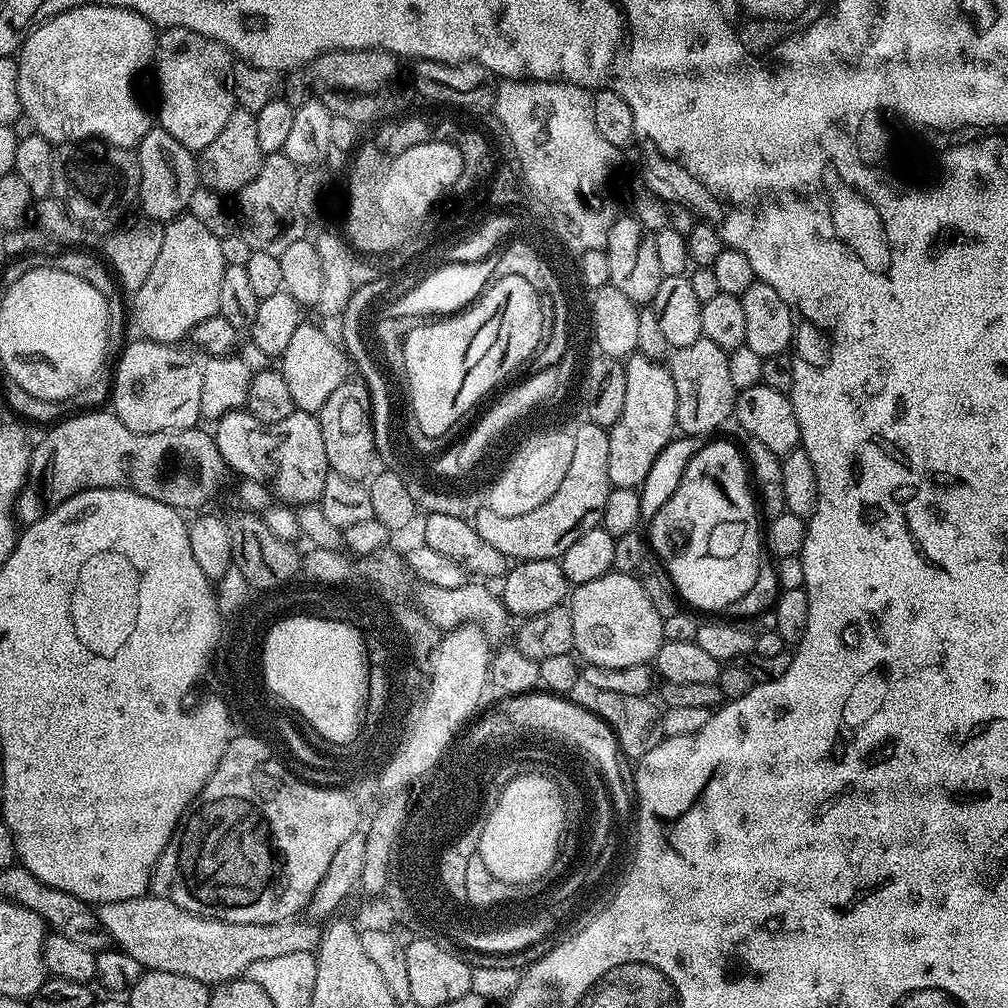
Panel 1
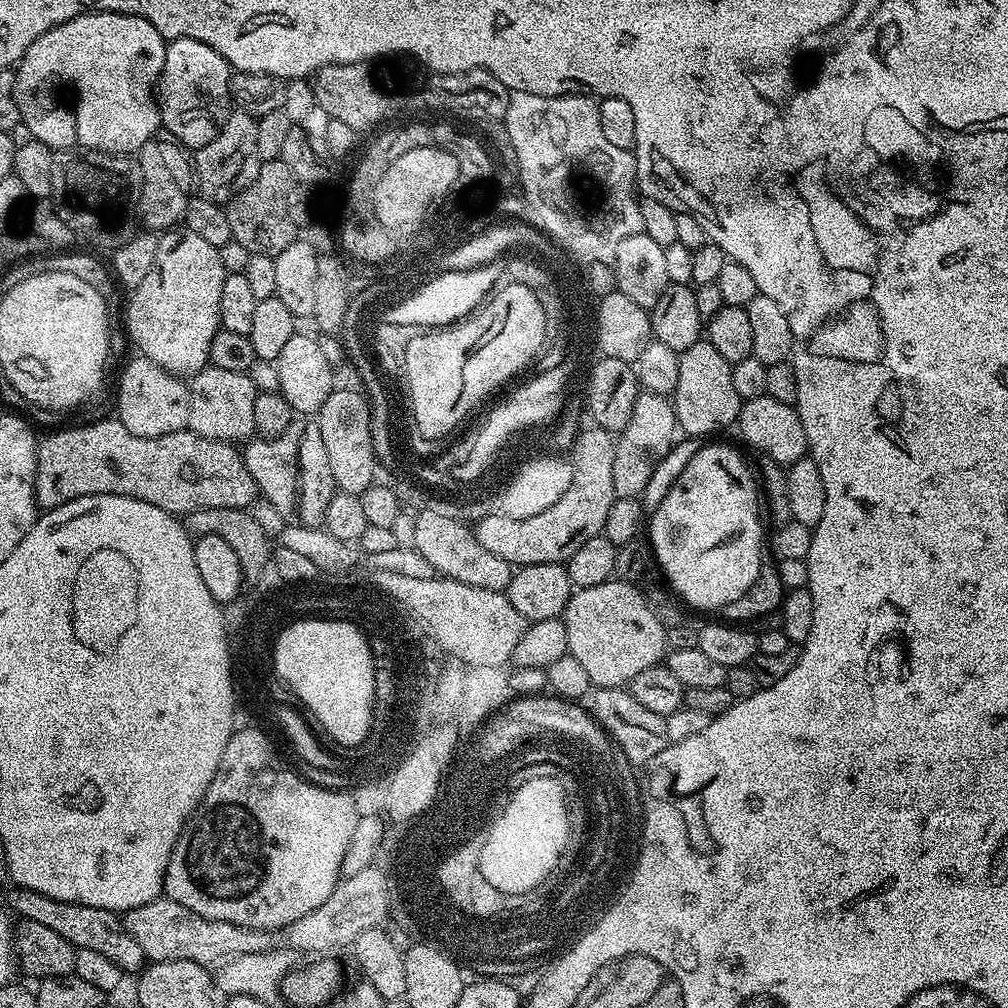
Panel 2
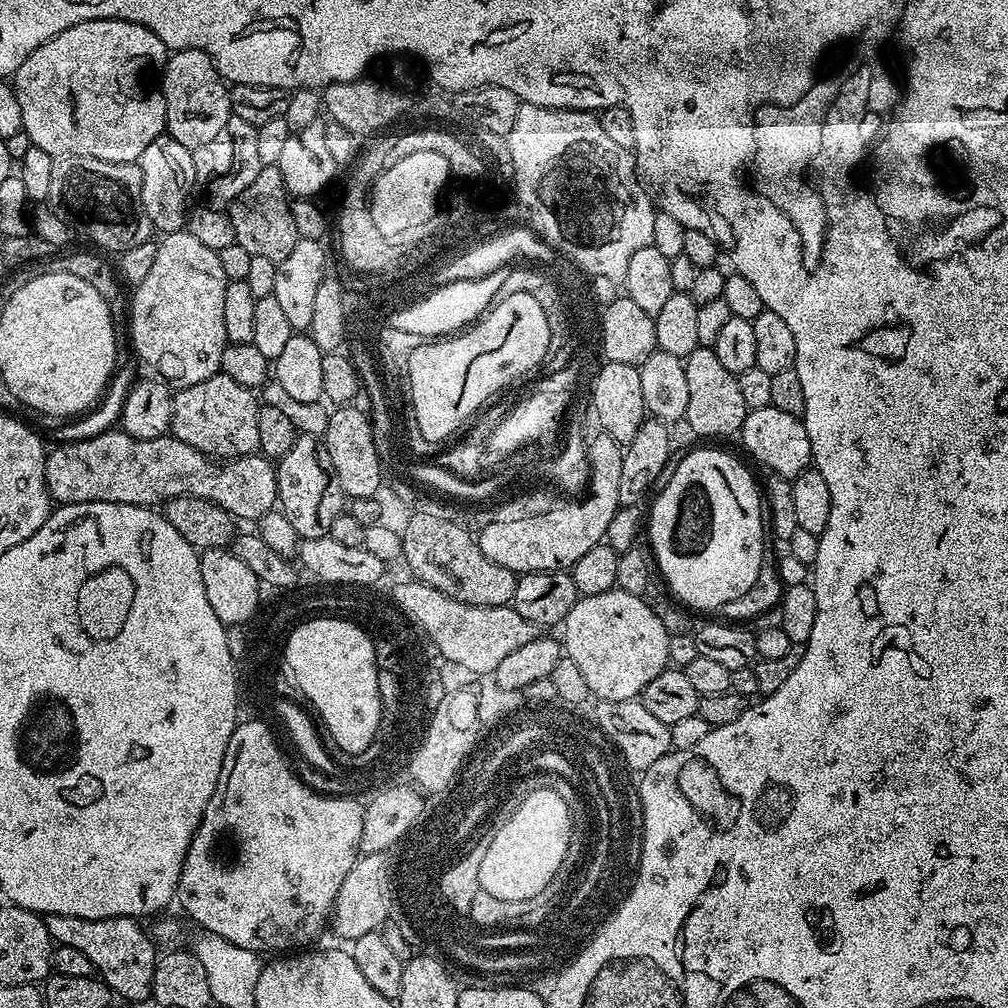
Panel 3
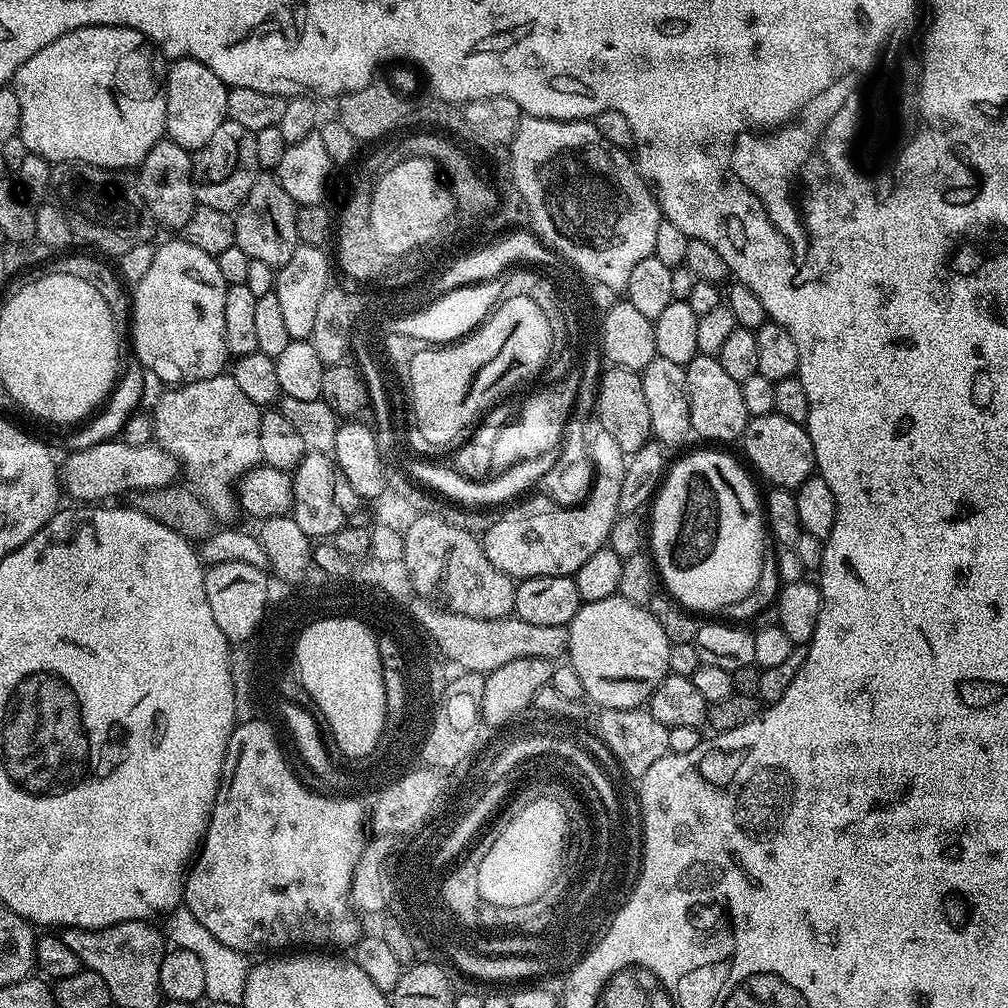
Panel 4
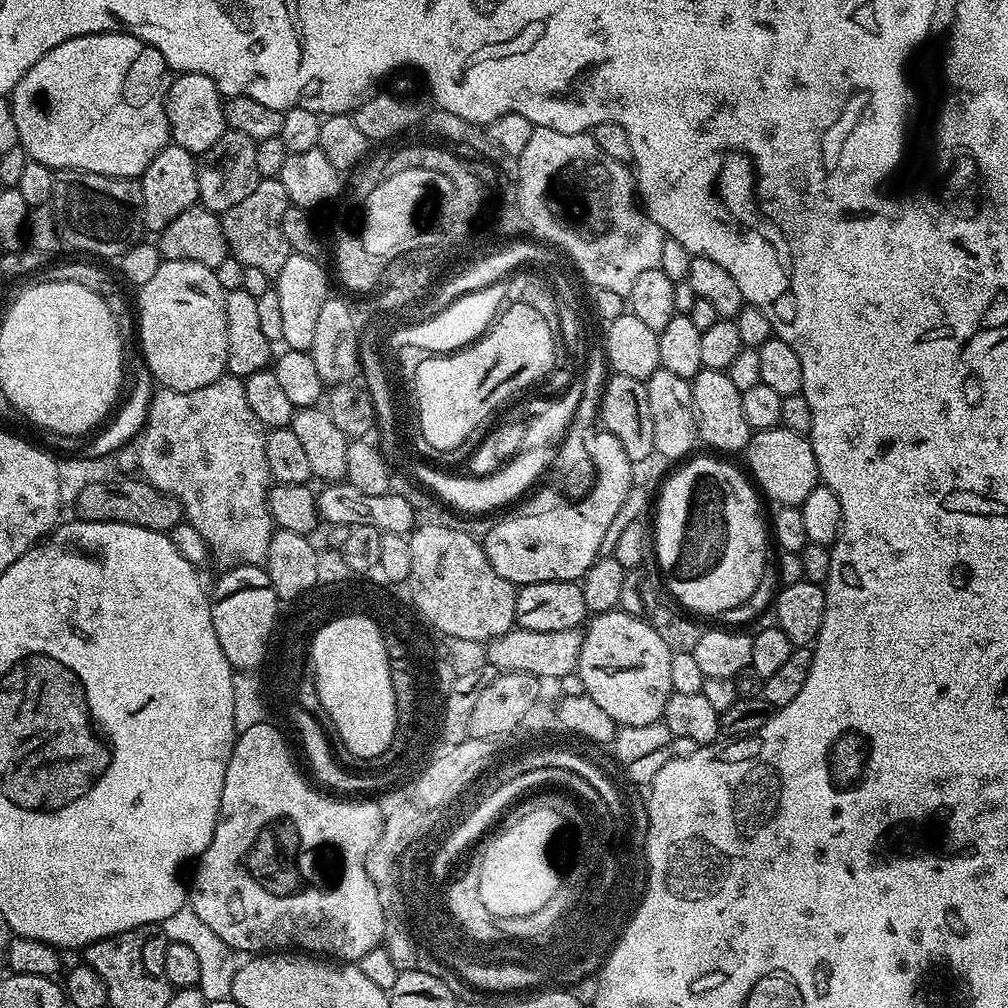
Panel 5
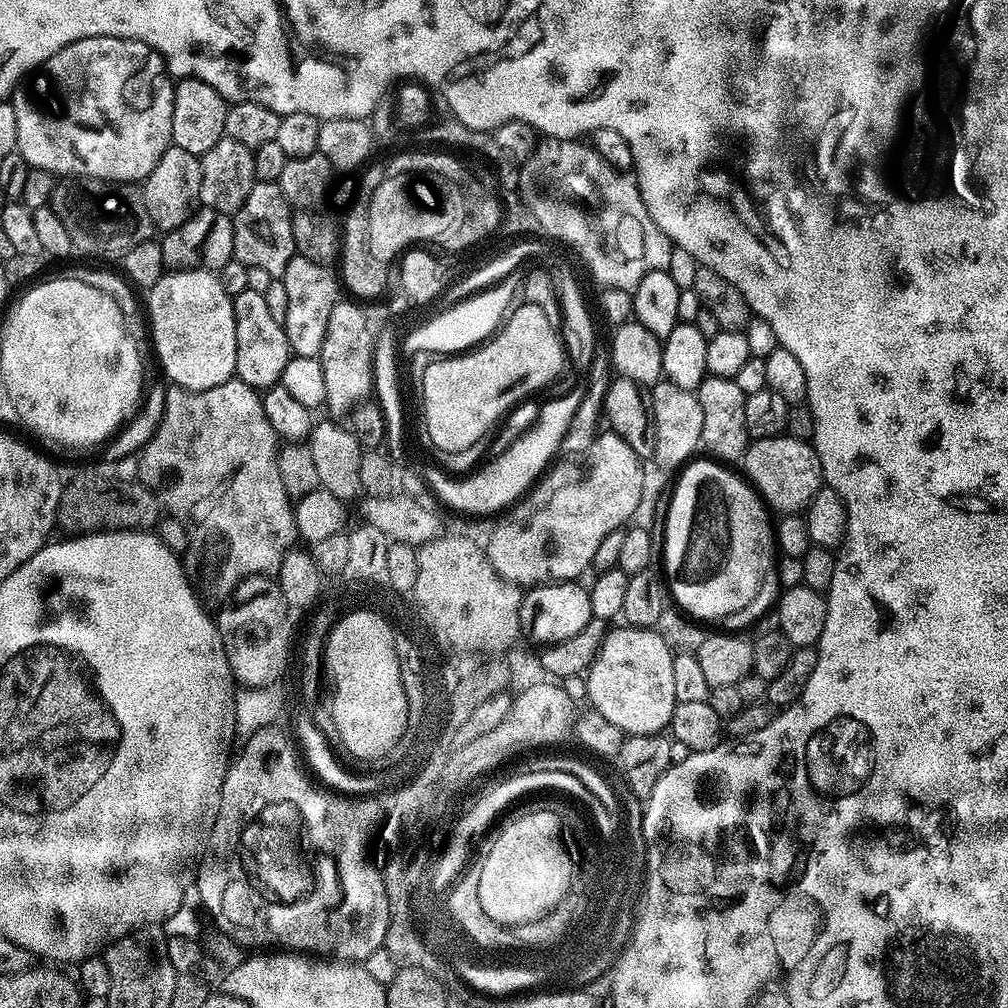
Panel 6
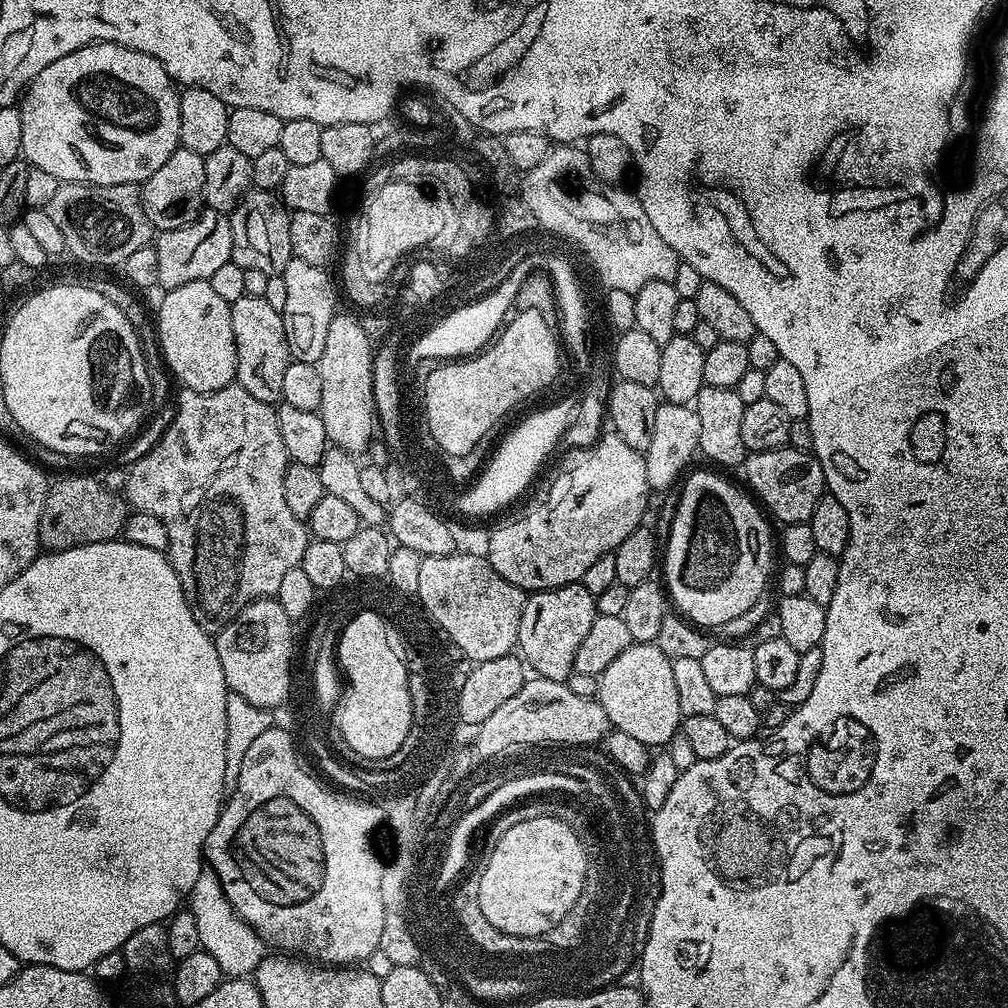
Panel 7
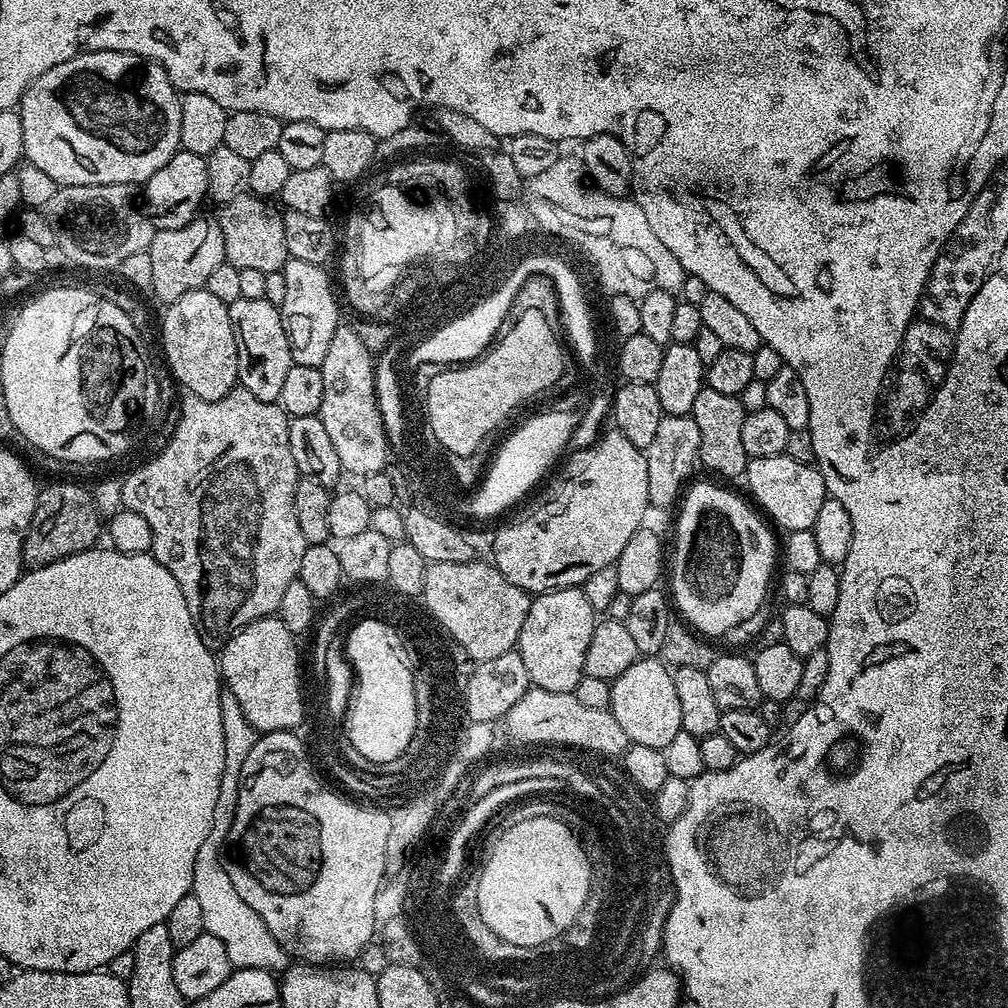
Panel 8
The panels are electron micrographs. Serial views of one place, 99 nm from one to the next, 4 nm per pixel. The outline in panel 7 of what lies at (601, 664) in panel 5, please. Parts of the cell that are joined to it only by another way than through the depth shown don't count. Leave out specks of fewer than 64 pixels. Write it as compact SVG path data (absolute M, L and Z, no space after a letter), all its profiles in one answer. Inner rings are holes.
M633 643L599 677L598 699L606 710L609 725L617 732L631 734L649 746L667 746L682 728L678 693L674 683L672 661L656 643Z

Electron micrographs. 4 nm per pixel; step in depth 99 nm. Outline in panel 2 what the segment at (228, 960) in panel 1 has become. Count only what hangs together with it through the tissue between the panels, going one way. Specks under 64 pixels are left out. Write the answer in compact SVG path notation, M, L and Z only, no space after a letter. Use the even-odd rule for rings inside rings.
M366 869L358 870L358 874L353 876L344 876L318 910L310 910L306 918L298 918L298 922L290 922L290 926L279 931L262 932L254 928L239 928L230 922L204 920L202 914L194 914L194 910L186 910L186 906L167 898L146 902L146 906L123 913L122 919L124 929L132 935L134 942L138 942L138 946L142 946L149 961L185 960L216 966L247 952L270 952L278 947L288 948L297 954L332 954L335 948L347 949L362 930L370 930L369 925L383 915L384 876Z

